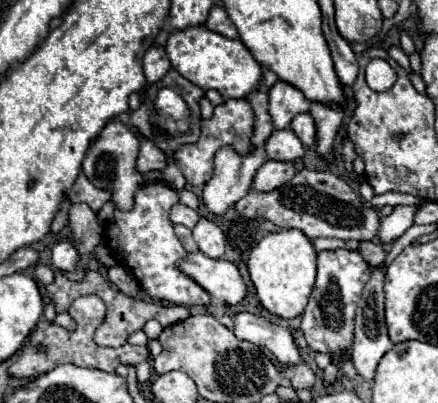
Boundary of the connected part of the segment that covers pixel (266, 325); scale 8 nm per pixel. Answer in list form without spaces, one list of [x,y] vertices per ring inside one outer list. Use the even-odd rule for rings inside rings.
[[[238,312],[232,316],[232,320],[234,320],[232,332],[238,340],[246,340],[256,346],[268,348],[284,364],[302,362],[300,350],[294,344],[294,338],[288,328],[272,324],[270,320],[250,312]]]

